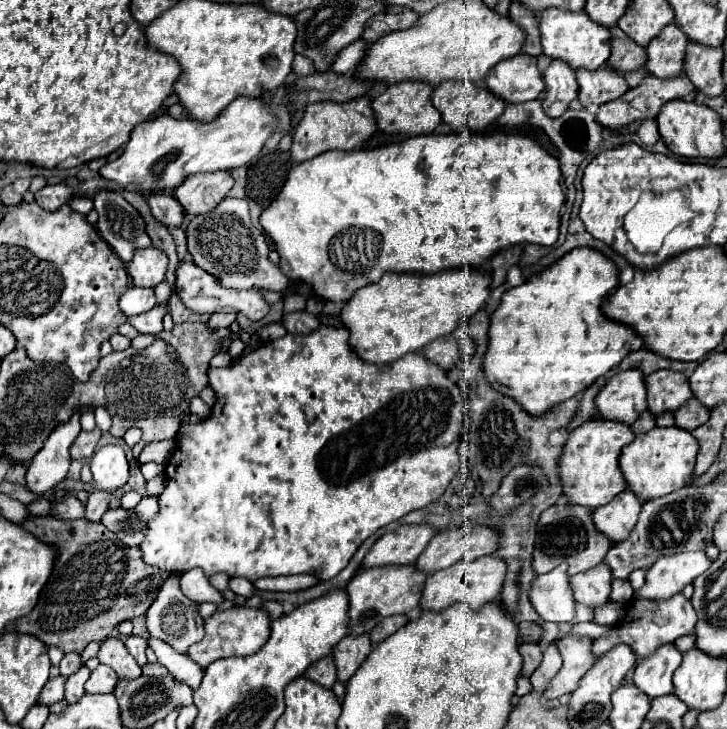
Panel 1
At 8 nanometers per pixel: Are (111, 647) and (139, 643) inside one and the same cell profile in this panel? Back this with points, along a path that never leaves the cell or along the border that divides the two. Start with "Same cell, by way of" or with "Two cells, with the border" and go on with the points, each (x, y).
Two cells, with the border (124, 639), (124, 644), (126, 645), (128, 652), (130, 652), (130, 654), (134, 657), (134, 660), (136, 660), (136, 662), (141, 667)

